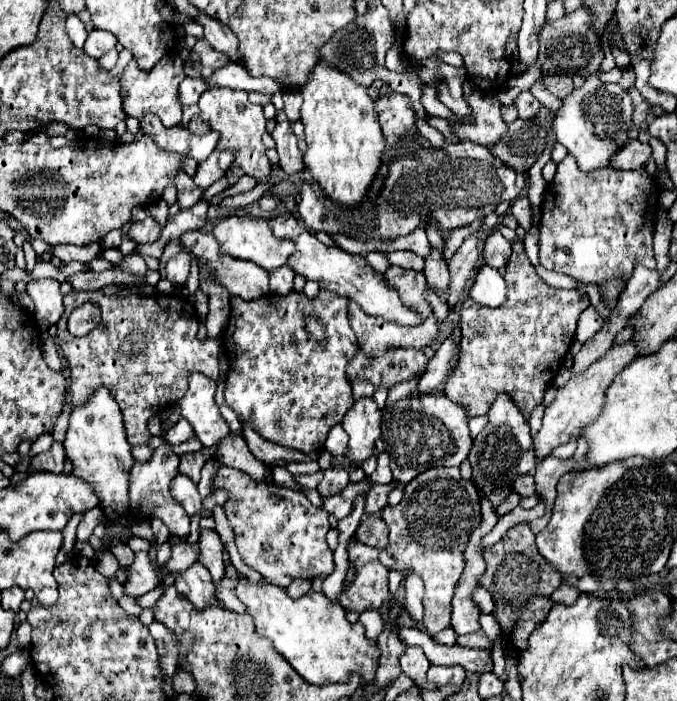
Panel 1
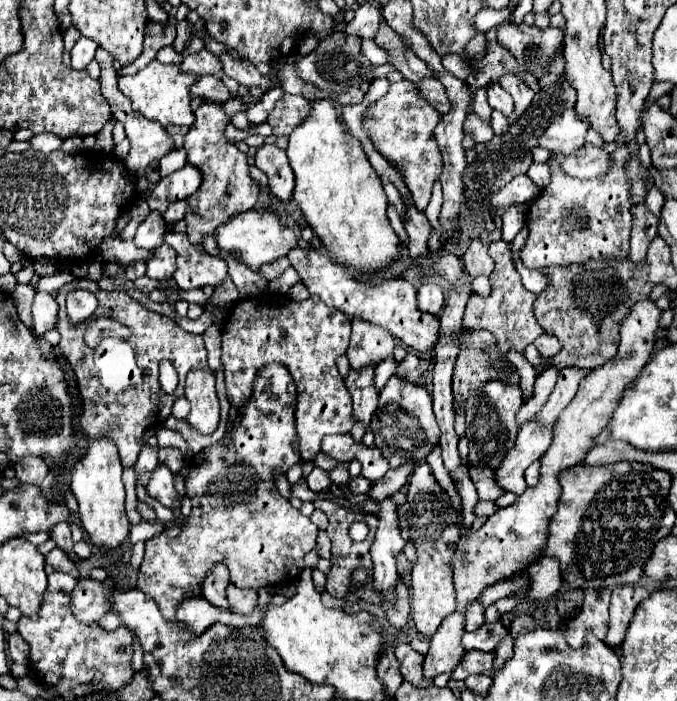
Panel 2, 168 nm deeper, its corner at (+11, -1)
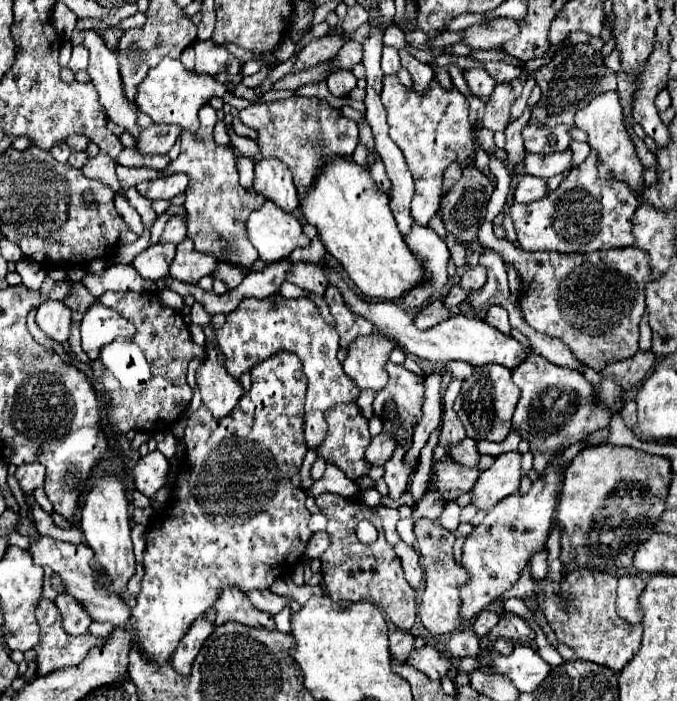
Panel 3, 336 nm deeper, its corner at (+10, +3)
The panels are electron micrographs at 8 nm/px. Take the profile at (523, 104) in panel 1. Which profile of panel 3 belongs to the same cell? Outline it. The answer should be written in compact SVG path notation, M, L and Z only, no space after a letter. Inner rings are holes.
M470 68L470 70L464 70L464 78L472 90L472 94L476 94L478 98L482 96L490 96L494 92L494 86L496 86L496 80L484 70L484 68Z

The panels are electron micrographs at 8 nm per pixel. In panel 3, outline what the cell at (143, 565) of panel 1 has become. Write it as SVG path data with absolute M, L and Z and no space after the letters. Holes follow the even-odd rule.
M66 592L56 596L56 606L60 608L62 614L62 626L66 632L78 636L78 634L86 634L88 626L90 626L90 616L86 616L86 608L82 608L82 604L78 604L78 600L74 600L74 596L66 596Z

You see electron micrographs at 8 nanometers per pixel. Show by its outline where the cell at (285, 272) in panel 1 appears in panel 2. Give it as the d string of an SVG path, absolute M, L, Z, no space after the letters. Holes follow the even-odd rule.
M279 258L279 260L275 260L273 264L263 264L263 266L259 268L259 274L261 274L263 278L267 278L267 280L273 280L273 278L281 276L281 272L283 272L285 268L289 268L289 260L287 260L287 258Z

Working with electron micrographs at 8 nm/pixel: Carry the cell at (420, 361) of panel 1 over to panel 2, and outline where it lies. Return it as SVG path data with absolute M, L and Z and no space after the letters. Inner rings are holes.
M353 320L351 326L351 344L347 348L351 368L379 364L387 354L393 354L395 338L389 336L385 328L373 326L365 320Z

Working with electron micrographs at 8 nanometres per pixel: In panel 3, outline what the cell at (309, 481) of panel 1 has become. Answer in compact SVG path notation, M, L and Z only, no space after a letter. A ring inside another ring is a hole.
M428 518L416 520L414 534L416 534L418 552L420 552L420 558L422 558L420 562L422 562L424 574L426 574L418 616L420 616L420 620L422 620L422 624L426 626L428 632L432 632L436 636L438 634L452 634L460 626L460 616L458 616L460 592L458 592L458 586L462 582L466 582L466 578L468 578L464 568L458 566L456 560L454 560L452 546L454 546L456 536L452 532L448 532L446 528L442 528L436 520L428 520Z

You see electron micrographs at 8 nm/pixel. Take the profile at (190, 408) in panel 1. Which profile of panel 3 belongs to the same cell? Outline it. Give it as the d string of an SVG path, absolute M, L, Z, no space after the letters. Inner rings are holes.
M214 348L208 350L206 362L196 370L196 382L202 394L202 406L206 406L214 418L230 414L242 396L240 382L218 362Z

